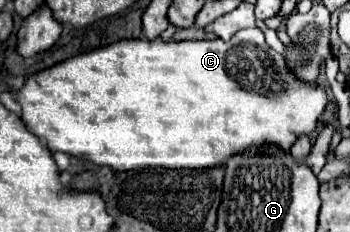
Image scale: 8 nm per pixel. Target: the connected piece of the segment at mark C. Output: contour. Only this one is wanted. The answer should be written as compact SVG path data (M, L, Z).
M244 28L238 34L234 34L234 38L228 42L224 42L220 38L200 40L200 42L198 40L194 40L194 42L162 42L158 38L154 42L148 42L148 40L140 38L140 40L120 40L116 44L78 54L74 58L64 60L62 64L56 64L48 70L32 74L26 80L24 88L18 92L18 104L22 106L22 122L40 140L46 138L46 144L50 150L60 150L60 152L66 152L70 156L84 158L96 166L108 166L114 172L130 172L130 170L140 170L140 168L150 168L150 166L162 166L162 168L174 168L174 170L180 170L180 168L202 170L202 168L224 166L232 154L242 154L242 150L248 150L250 146L262 146L266 142L282 146L282 150L288 152L298 136L314 132L314 128L318 126L318 122L328 106L328 96L326 96L324 86L320 86L318 82L298 80L292 74L292 70L286 66L284 56L266 44L260 28Z

